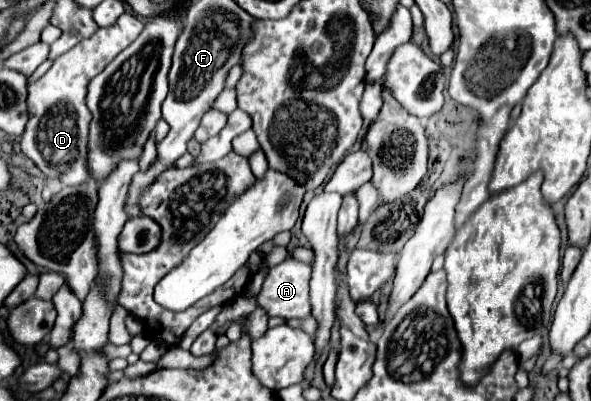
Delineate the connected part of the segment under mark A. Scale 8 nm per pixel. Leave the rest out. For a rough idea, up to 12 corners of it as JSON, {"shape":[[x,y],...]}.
{"shape":[[287,257],[267,273],[257,305],[269,317],[311,311],[311,267]]}

